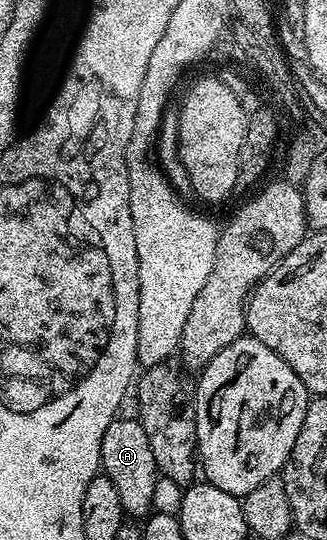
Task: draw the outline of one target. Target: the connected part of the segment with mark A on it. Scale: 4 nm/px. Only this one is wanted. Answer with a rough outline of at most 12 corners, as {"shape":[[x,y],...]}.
{"shape":[[141,420],[104,431],[101,470],[123,512],[151,510],[158,470]]}

